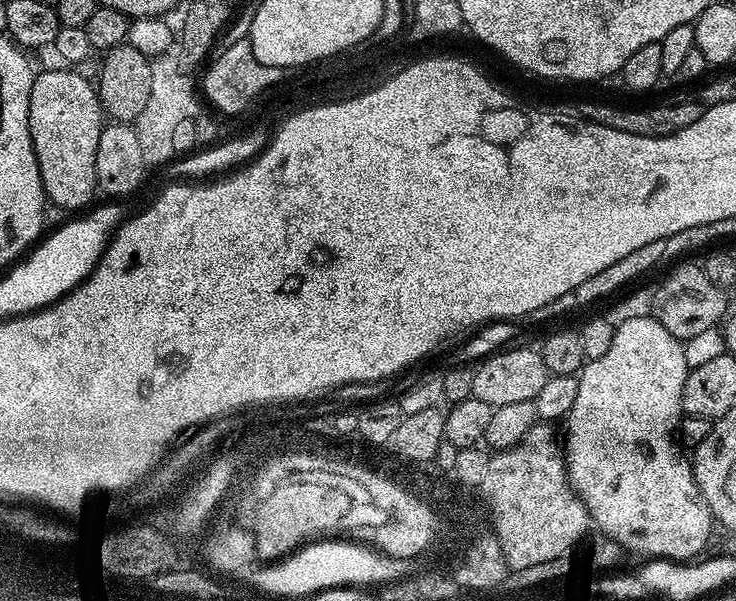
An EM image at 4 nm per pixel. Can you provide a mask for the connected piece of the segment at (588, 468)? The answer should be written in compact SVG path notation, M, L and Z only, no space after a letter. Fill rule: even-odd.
M643 314L634 316L622 325L616 326L614 342L610 342L610 350L602 354L602 358L587 361L578 373L577 394L574 398L573 408L569 410L566 417L568 424L568 440L563 441L564 459L568 470L568 483L572 485L573 492L579 496L584 503L584 509L588 511L591 523L601 528L603 535L614 543L620 544L622 549L629 553L637 552L640 558L663 558L679 562L688 562L699 557L699 552L708 544L708 535L714 528L714 517L708 504L704 501L702 490L696 481L696 475L692 473L692 465L689 457L680 456L681 445L678 443L678 429L682 419L682 390L686 386L686 378L690 369L687 366L684 344L662 326L655 316Z

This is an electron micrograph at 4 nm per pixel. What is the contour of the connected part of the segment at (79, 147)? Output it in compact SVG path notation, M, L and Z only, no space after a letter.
M67 67L52 68L35 77L30 90L30 106L28 107L28 125L30 138L34 146L36 161L40 167L40 177L44 187L45 197L52 200L60 208L87 209L93 203L92 195L97 195L96 155L100 141L100 129L105 127L106 120L100 109L97 96L97 85L79 76L79 71L69 70Z

